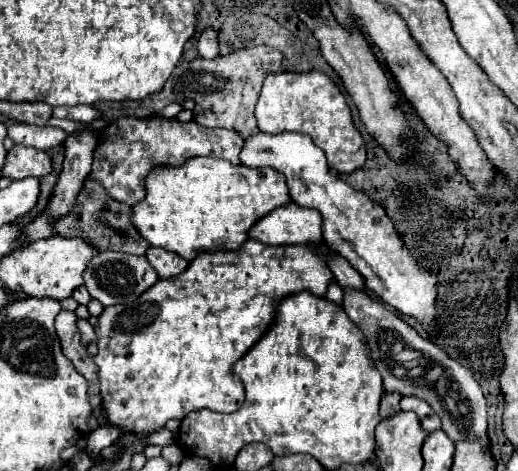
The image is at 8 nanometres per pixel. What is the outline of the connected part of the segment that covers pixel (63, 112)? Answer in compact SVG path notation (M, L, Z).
M77 104L77 106L55 106L53 108L53 116L57 118L69 118L69 120L77 120L77 122L93 122L99 112L93 106L85 106L85 104Z

